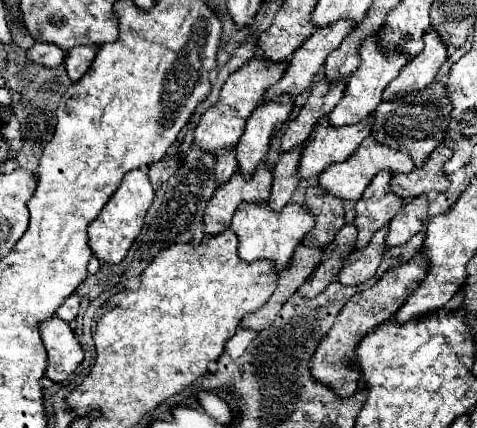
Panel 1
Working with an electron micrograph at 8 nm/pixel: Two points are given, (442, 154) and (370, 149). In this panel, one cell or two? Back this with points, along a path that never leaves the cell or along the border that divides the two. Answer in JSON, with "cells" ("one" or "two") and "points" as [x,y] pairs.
{"cells":"two","points":[[392,175],[398,173],[408,174],[409,172],[412,172],[416,167]]}

